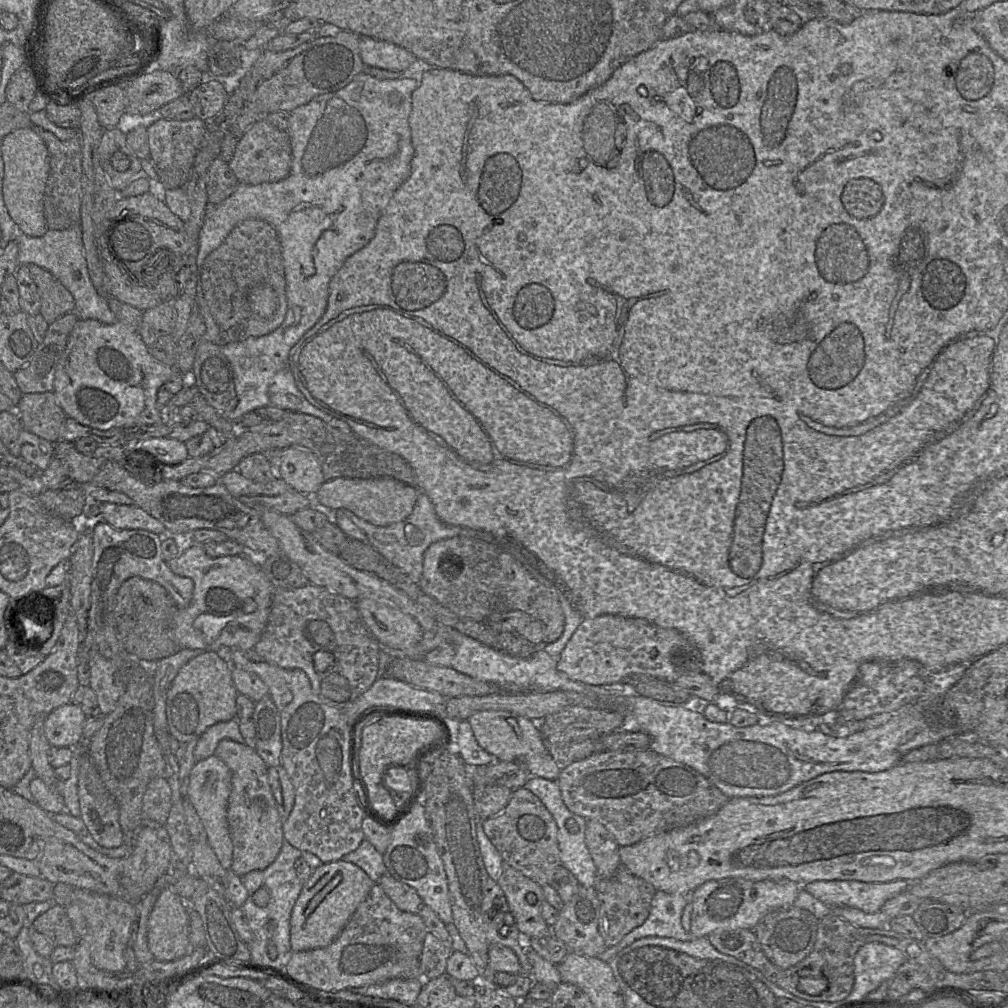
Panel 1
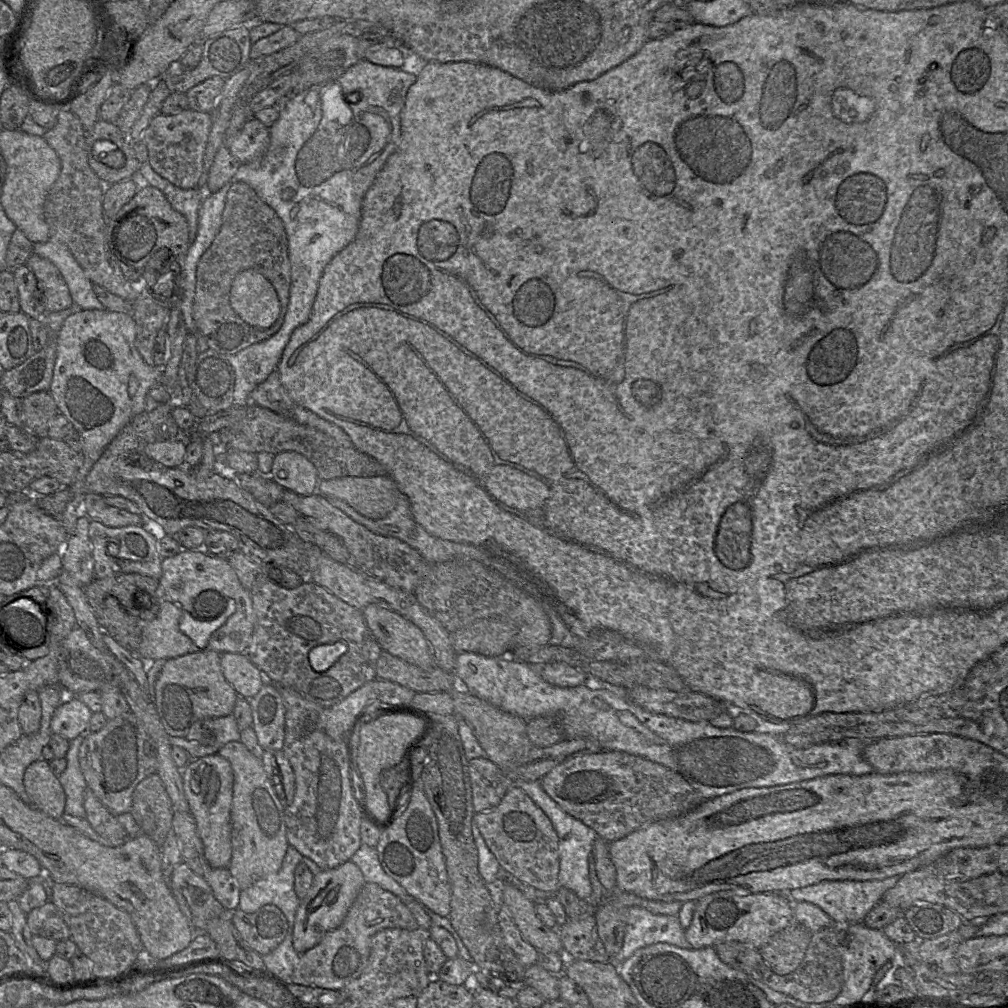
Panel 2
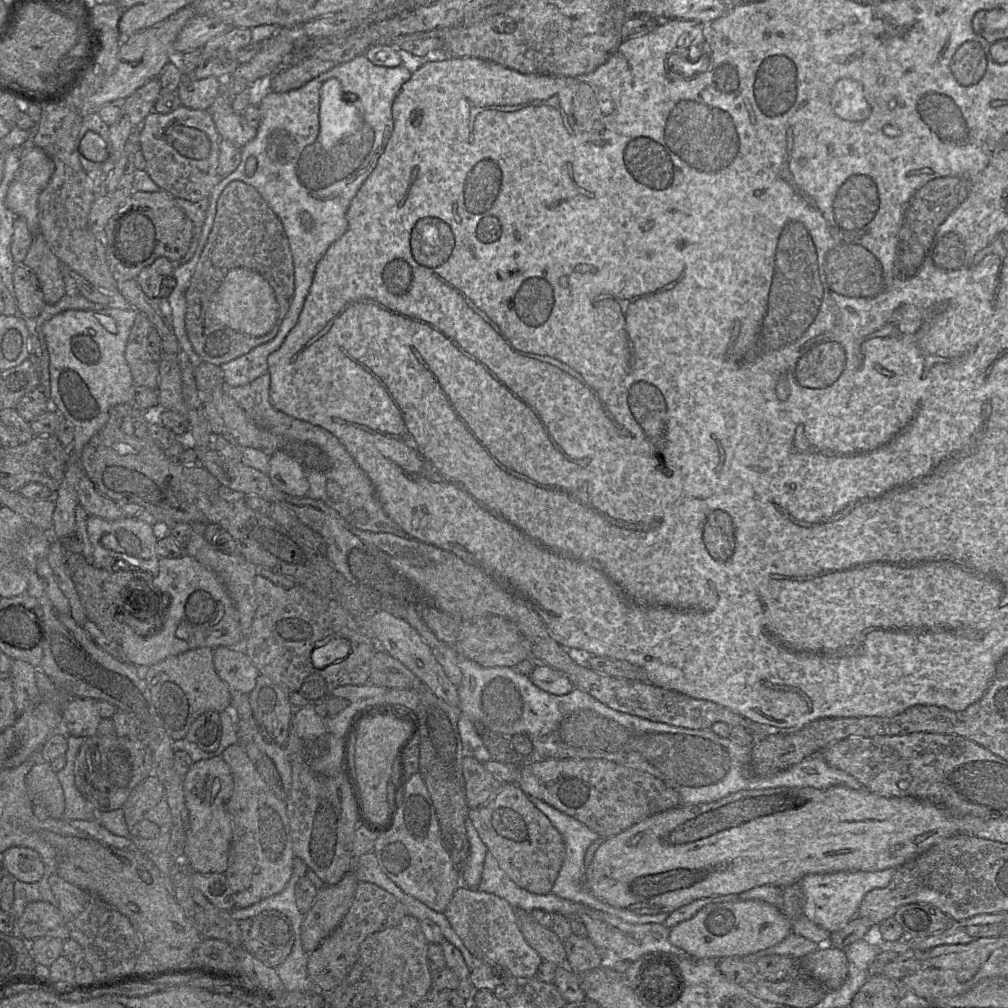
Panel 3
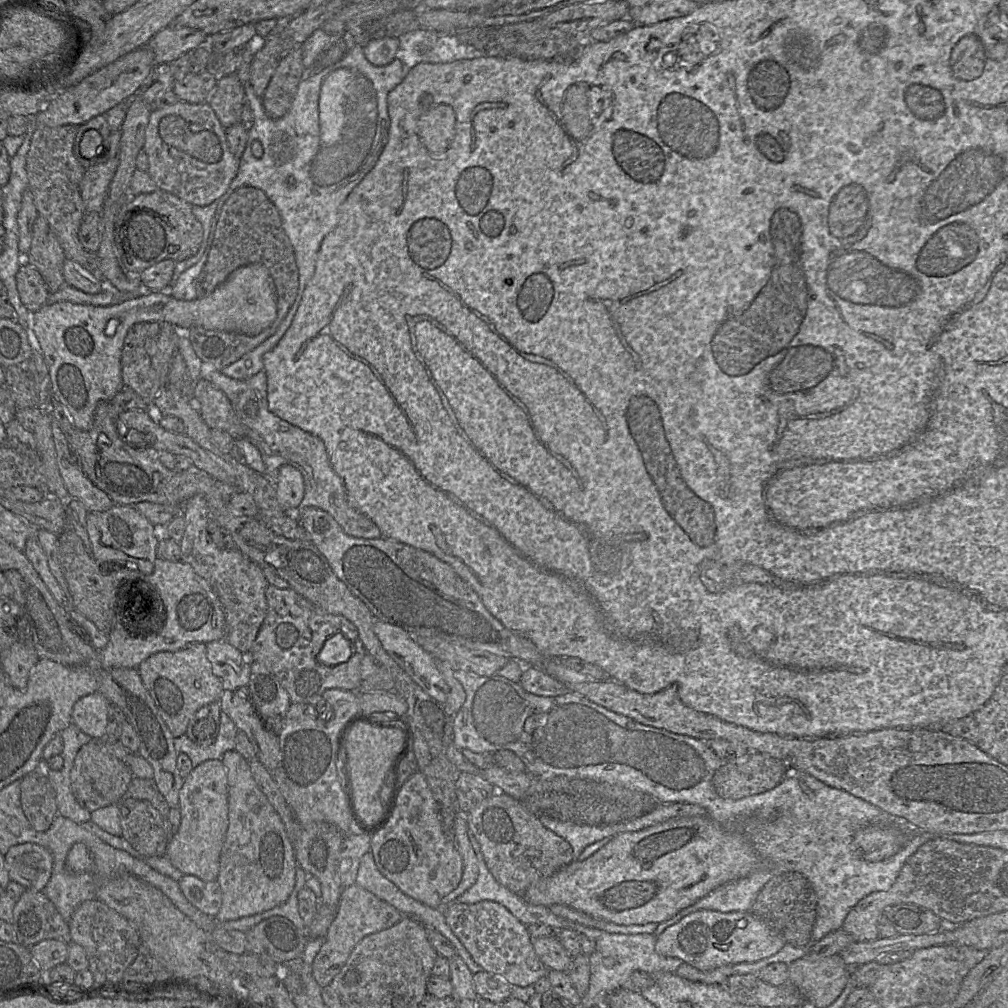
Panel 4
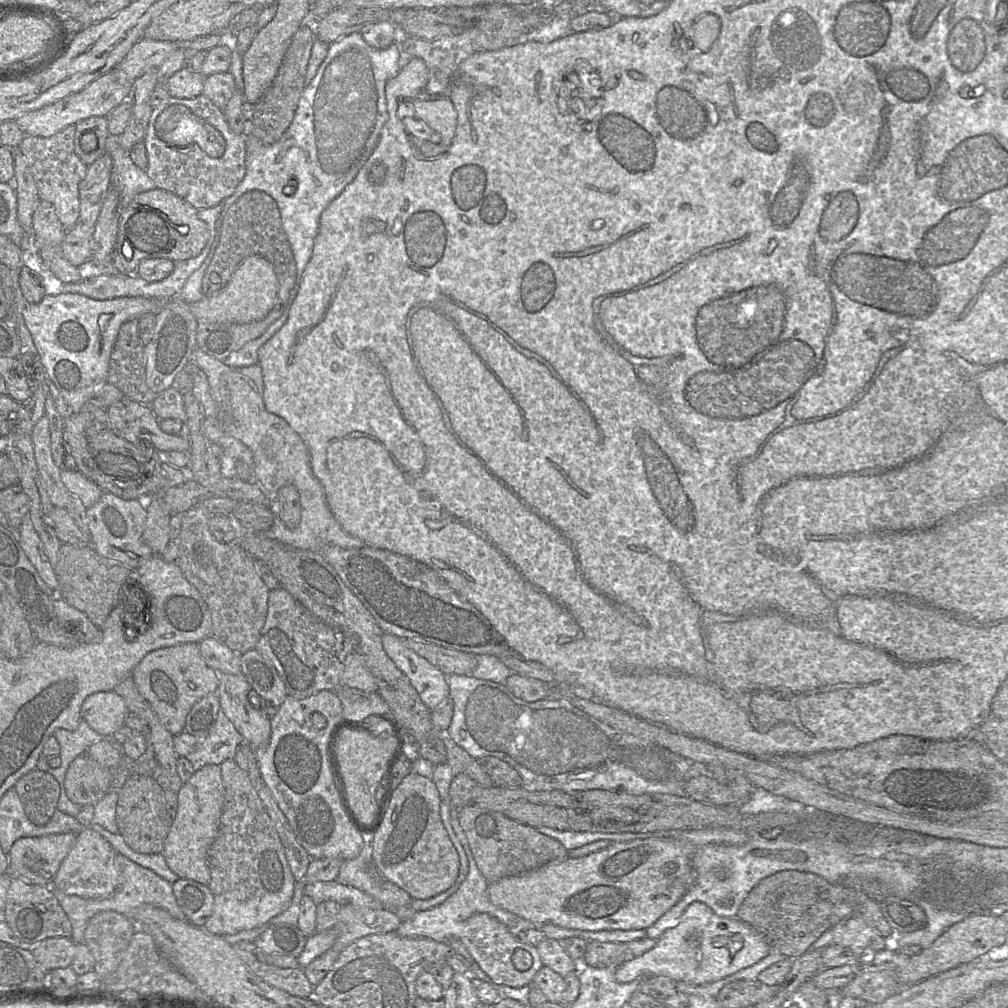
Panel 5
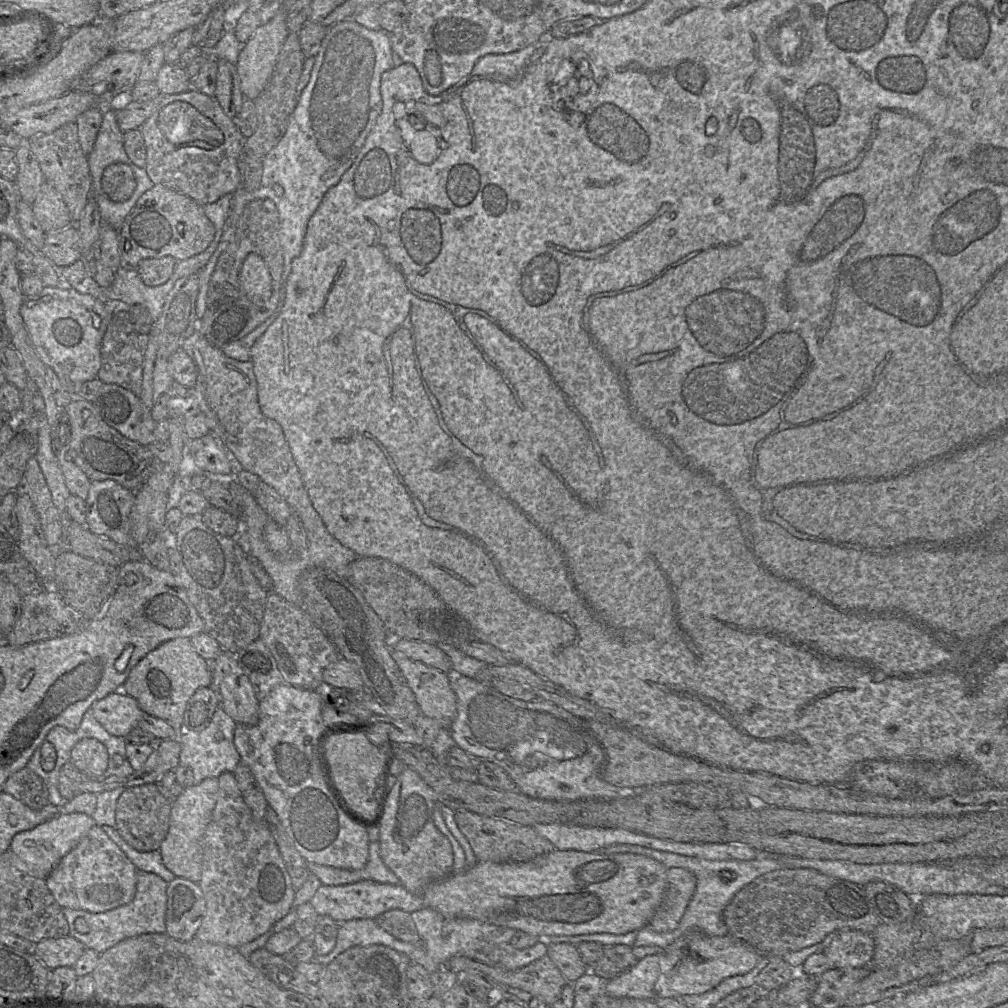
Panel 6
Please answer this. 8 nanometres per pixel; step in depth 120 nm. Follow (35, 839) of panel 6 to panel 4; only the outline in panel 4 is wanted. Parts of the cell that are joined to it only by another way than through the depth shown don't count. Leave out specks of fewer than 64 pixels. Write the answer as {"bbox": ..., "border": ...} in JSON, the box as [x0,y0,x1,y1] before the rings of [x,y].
{"bbox":[4,843,52,891],"border":[[[35,843],[11,846],[4,855],[4,860],[10,879],[26,889],[42,891],[52,874],[52,854]]]}

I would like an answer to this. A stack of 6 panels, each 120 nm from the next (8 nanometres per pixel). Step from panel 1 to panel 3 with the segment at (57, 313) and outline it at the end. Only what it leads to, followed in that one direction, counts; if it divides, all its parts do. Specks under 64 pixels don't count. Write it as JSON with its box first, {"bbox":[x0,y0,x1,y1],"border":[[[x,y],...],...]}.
{"bbox":[23,232,66,304],"border":[[[40,232],[34,234],[23,265],[36,275],[46,304],[55,304],[66,294],[62,263]]]}

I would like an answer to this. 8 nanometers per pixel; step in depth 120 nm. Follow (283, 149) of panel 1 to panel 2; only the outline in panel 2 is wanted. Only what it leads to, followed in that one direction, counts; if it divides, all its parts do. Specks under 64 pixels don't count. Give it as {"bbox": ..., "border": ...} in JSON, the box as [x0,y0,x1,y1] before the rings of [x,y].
{"bbox":[225,117,270,164],"border":[[[251,117],[243,128],[231,138],[225,138],[225,145],[242,164],[261,160],[270,145],[270,131],[258,119]]]}

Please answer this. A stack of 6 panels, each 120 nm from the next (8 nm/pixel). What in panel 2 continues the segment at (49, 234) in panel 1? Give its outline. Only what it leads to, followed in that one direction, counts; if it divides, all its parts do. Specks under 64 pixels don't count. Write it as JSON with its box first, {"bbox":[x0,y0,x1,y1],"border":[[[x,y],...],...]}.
{"bbox":[33,240,105,309],"border":[[[48,240],[34,244],[33,253],[50,260],[57,267],[77,309],[105,309],[94,293],[93,283],[66,245]]]}

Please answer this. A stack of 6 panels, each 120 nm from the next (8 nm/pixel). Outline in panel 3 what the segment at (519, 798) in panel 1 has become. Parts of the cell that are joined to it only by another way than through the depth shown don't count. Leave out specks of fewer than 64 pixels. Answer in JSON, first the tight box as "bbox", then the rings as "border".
{"bbox":[468,784,565,895],"border":[[[517,784],[503,785],[487,805],[470,810],[468,819],[499,867],[517,886],[539,895],[551,893],[565,858],[565,842]]]}

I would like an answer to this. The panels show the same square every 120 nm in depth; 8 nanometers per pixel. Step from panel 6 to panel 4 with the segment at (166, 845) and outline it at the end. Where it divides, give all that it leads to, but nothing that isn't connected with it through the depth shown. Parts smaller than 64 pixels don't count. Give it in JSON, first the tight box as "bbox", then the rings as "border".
{"bbox":[165,759,228,881],"border":[[[221,759],[204,761],[192,769],[179,792],[179,811],[180,826],[171,837],[165,856],[184,875],[193,875],[203,881],[216,880],[228,829],[228,782]]]}

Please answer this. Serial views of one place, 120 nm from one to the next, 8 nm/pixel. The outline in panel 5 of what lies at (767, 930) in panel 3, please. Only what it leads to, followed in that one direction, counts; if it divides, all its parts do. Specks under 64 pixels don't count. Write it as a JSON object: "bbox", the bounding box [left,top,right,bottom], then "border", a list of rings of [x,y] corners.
{"bbox":[615,902,771,985],"border":[[[694,902],[682,914],[679,922],[666,930],[654,948],[617,968],[615,979],[629,983],[650,976],[666,976],[674,982],[695,985],[715,982],[750,967],[766,957],[771,946],[765,937],[736,917],[720,917],[704,903]]]}

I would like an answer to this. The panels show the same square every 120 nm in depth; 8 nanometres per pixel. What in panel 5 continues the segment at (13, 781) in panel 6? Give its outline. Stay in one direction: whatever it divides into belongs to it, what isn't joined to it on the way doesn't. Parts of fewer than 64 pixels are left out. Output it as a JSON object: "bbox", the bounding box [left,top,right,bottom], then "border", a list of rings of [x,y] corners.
{"bbox":[13,769,60,826],"border":[[[34,769],[20,777],[13,788],[27,818],[38,826],[44,826],[56,811],[60,796],[60,787],[53,775]]]}

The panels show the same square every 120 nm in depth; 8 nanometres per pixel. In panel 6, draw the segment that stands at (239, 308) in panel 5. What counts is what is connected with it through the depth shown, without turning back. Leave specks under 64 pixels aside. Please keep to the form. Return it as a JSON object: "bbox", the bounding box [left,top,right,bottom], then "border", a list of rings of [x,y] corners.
{"bbox":[239,253,272,305],"border":[[[250,253],[244,259],[239,284],[241,291],[256,305],[263,305],[272,294],[271,275],[266,263],[256,253]]]}

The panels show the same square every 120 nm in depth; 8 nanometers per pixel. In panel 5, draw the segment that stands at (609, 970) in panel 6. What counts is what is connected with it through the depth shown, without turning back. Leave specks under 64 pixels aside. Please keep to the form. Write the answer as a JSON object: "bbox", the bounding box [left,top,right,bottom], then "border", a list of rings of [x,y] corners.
{"bbox":[583,941,627,968],"border":[[[588,941],[583,964],[596,968],[619,967],[627,960],[627,944]]]}

